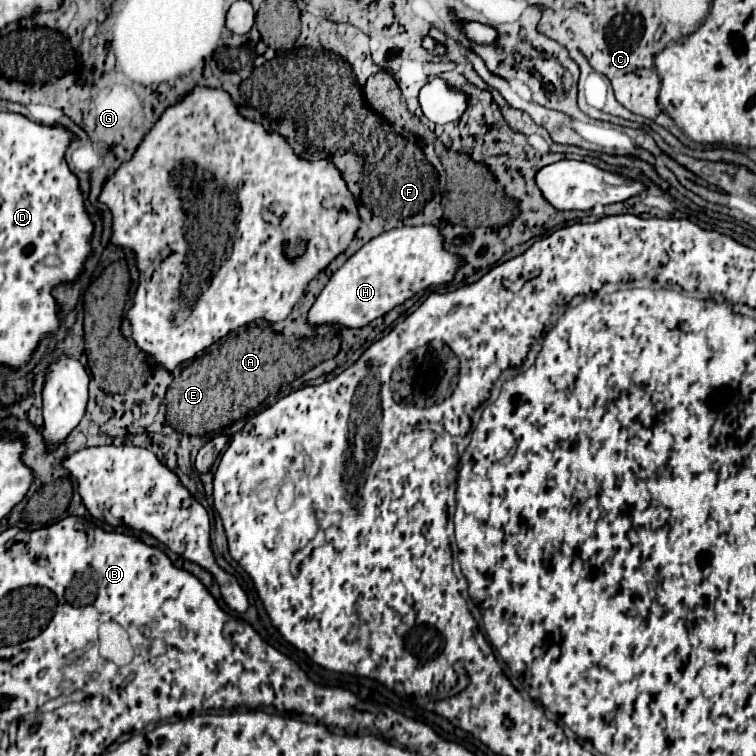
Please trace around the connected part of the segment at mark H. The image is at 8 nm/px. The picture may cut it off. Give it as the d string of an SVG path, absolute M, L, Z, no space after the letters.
M437 226L393 228L367 242L331 276L315 304L309 308L307 322L311 326L331 324L337 328L359 330L375 318L385 316L395 306L401 306L417 292L449 284L463 264L463 256L445 250L445 236Z

